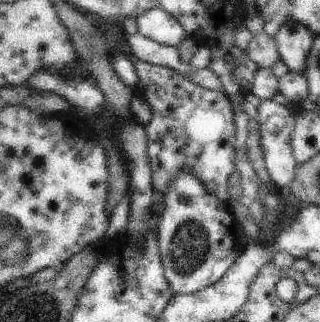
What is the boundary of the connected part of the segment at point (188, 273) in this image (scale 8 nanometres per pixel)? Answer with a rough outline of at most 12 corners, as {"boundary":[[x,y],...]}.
{"boundary":[[188,170],[156,237],[175,295],[215,284],[248,238]]}

